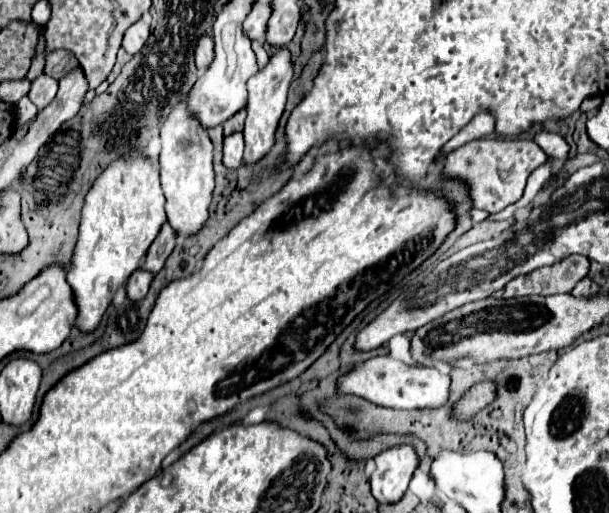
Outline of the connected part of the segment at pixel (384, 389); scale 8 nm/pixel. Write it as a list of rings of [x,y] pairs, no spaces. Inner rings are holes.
[[[377,356],[359,366],[355,366],[349,374],[339,378],[339,390],[343,394],[361,396],[373,404],[395,408],[395,410],[435,410],[449,402],[451,376],[439,368],[427,366],[409,366],[391,356]]]

